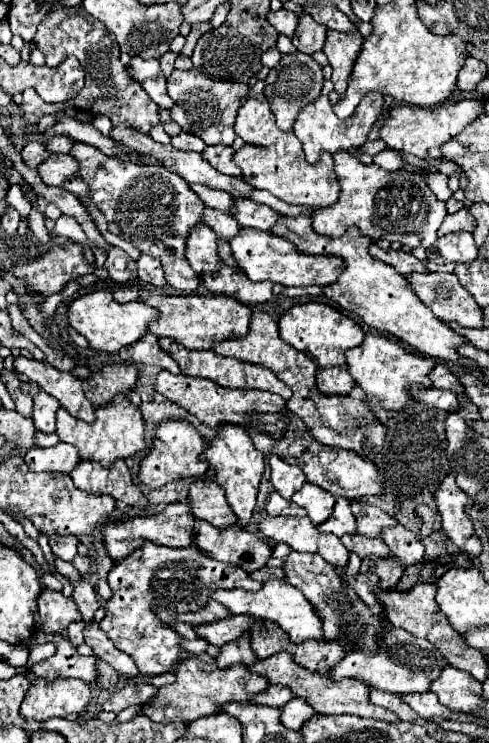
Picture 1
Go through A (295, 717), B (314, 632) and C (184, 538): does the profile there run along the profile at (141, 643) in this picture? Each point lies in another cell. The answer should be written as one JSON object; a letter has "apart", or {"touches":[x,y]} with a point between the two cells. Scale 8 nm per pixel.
{"A":"apart","B":{"touches":[237,587]},"C":{"touches":[157,544]}}

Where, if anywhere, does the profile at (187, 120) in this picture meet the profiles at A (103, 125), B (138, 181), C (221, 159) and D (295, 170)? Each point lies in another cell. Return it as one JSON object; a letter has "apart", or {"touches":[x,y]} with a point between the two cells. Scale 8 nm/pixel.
{"A":"apart","B":"apart","C":{"touches":[220,144]},"D":{"touches":[238,110]}}

